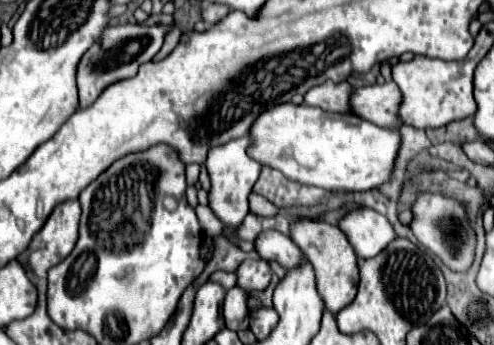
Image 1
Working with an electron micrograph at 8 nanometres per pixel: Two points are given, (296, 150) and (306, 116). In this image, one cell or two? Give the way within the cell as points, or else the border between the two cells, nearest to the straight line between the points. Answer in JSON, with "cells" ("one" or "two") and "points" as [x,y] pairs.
{"cells":"one","points":[[299,132]]}

